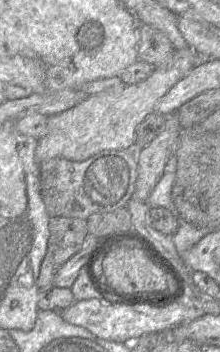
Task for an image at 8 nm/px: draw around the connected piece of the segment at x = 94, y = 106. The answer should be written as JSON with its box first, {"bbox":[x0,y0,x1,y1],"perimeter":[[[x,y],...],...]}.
{"bbox":[35,48,202,163],"perimeter":[[[191,48],[175,50],[166,68],[155,68],[146,80],[126,85],[121,93],[89,95],[77,105],[47,120],[47,131],[38,140],[35,156],[39,163],[52,158],[84,161],[106,150],[133,150],[135,130],[146,116],[153,113],[157,101],[180,79],[186,76],[202,59]]]}

